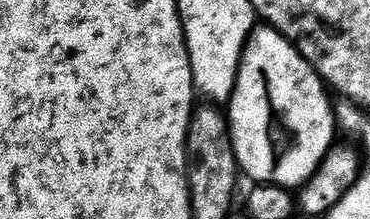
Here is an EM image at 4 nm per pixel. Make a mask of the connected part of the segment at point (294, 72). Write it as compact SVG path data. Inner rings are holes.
M269 27L255 28L239 61L234 93L228 102L230 138L239 170L244 171L245 176L247 173L254 183L280 185L291 191L305 185L336 141L336 109L332 101L330 105L329 96L322 78L288 38Z

